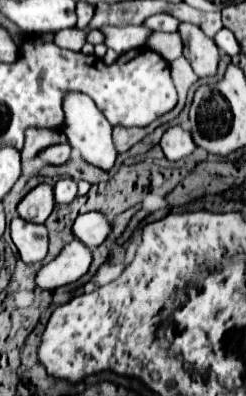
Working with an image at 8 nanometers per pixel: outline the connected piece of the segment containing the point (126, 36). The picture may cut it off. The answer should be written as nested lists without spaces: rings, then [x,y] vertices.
[[[101,26],[99,32],[105,36],[105,46],[117,54],[125,54],[135,48],[145,48],[147,38],[153,34],[147,26]]]

